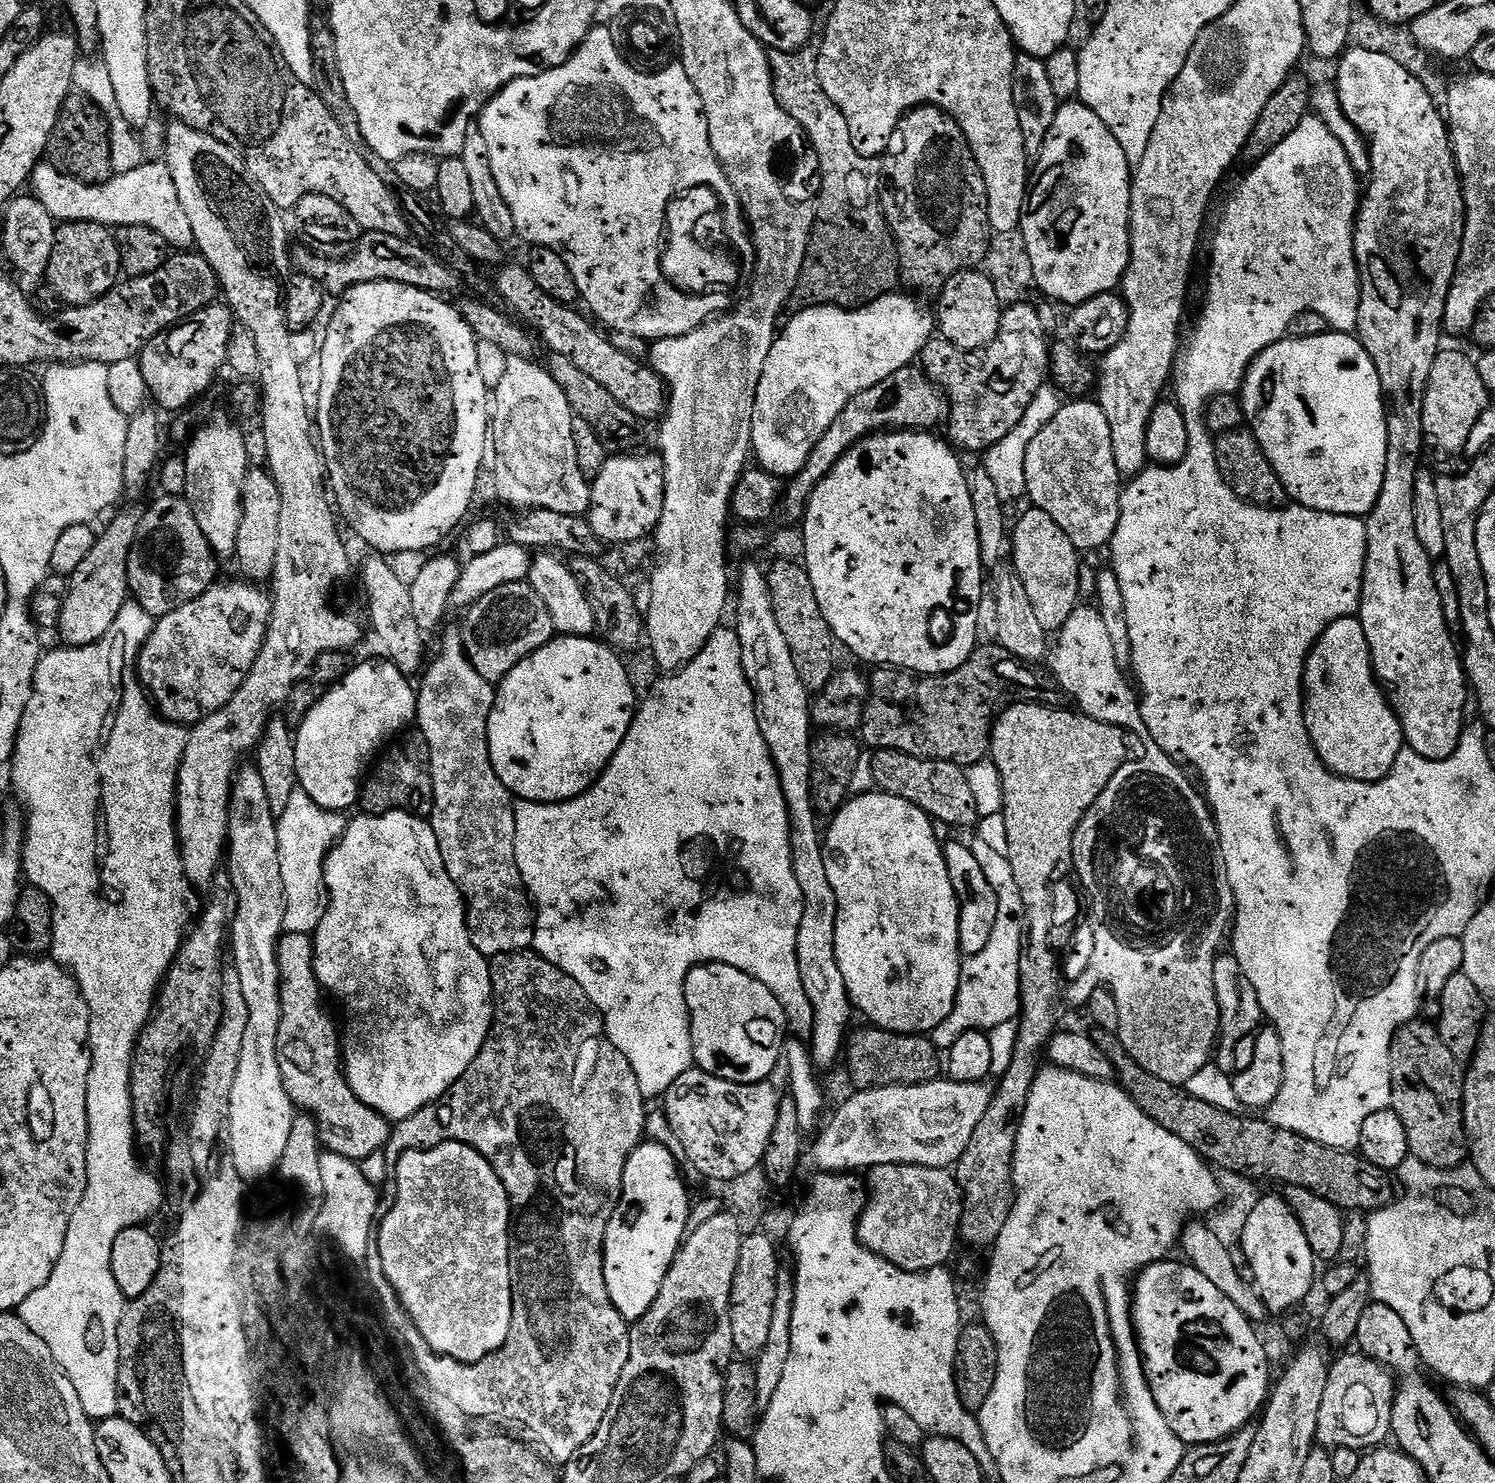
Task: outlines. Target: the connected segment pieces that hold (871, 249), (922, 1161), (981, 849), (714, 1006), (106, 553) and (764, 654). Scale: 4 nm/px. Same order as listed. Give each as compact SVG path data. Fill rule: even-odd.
M771 50L768 53L768 65L772 71L772 89L786 114L798 122L805 134L807 143L816 152L821 168L821 190L815 201L816 224L808 237L808 253L792 292L792 298L786 308L795 314L807 308L818 308L822 304L831 304L834 308L864 308L878 298L891 296L897 291L896 283L901 283L900 255L896 249L896 239L888 228L884 211L880 205L882 187L882 168L873 157L858 154L854 142L850 142L850 126L842 118L842 110L826 98L826 90L818 82L816 56L807 51L783 52Z
M939 1078L920 1085L886 1085L884 1088L862 1089L853 1091L852 1097L837 1110L832 1116L832 1121L825 1128L817 1140L816 1145L809 1147L806 1152L806 1164L820 1174L856 1174L863 1170L871 1170L878 1166L890 1166L891 1164L913 1164L914 1166L926 1166L927 1168L951 1169L962 1158L966 1146L970 1146L970 1138L974 1138L974 1130L978 1130L978 1122L982 1122L982 1114L986 1114L986 1106L990 1106L994 1088L991 1083L960 1084L951 1078Z
M973 839L970 844L978 866L986 873L986 882L996 888L998 894L998 922L990 933L990 942L978 954L967 957L960 965L960 981L956 1005L946 1019L930 1033L930 1039L940 1050L947 1050L967 1032L991 1030L1002 1022L1016 1020L1020 1015L1020 954L1024 950L1026 935L1026 909L1022 894L1014 882L1014 870L1010 870L1007 857L1002 857L988 843Z
M700 964L684 983L684 1005L688 1007L692 1026L692 1058L695 1067L701 1068L706 1074L726 1082L762 1084L771 1077L768 1075L775 1070L776 1063L781 1063L786 1043L784 1011L778 998L774 998L774 994L770 994L770 990L766 990L758 978L742 974L742 970L734 966Z
M124 508L120 516L116 516L97 535L94 550L86 554L86 558L78 565L78 570L68 581L66 606L62 606L62 618L58 625L58 633L65 645L70 648L81 648L97 644L114 626L114 618L118 618L118 610L129 603L128 563L130 550L134 546L134 538L138 534L138 526L144 517L144 508Z
M748 564L740 572L740 601L736 604L734 630L742 646L744 673L756 699L758 730L762 730L762 738L766 738L766 746L772 755L788 807L794 876L798 878L798 886L802 886L804 899L802 926L798 926L798 974L802 974L802 986L806 986L810 1006L814 1006L814 1026L810 1033L812 1062L817 1069L824 1070L834 1067L836 1059L839 1056L841 1059L845 1051L846 1037L850 1032L848 1019L854 1016L854 1009L848 999L842 970L838 970L834 942L838 902L834 886L830 886L830 878L826 878L822 824L820 828L821 821L812 802L810 754L814 725L810 693L802 678L798 678L790 646L786 646L786 637L778 626L778 618L774 618L765 569L760 569L756 564Z

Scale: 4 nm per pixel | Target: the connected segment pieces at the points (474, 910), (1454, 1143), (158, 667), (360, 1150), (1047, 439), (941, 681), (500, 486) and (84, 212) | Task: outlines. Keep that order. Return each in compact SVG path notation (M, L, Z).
M459 627L443 629L440 653L432 665L423 669L424 681L418 684L416 694L416 718L418 730L430 746L430 766L434 782L434 802L430 823L434 838L438 838L438 850L442 850L442 862L450 878L464 895L468 914L468 933L478 950L489 958L516 953L527 953L534 945L536 913L528 889L522 882L518 862L514 854L516 837L516 805L514 797L498 778L488 753L488 719L496 701L496 688L482 678L464 653L464 634Z
M1417 1018L1410 1024L1403 1024L1396 1032L1396 1037L1392 1039L1392 1106L1391 1109L1396 1112L1398 1118L1402 1120L1403 1126L1406 1128L1406 1138L1409 1140L1409 1153L1411 1159L1426 1162L1428 1168L1459 1168L1469 1159L1468 1155L1468 1139L1466 1138L1466 1130L1464 1129L1464 1074L1465 1069L1462 1067L1461 1061L1454 1058L1454 1054L1450 1054L1450 1050L1446 1050L1446 1042L1442 1042L1439 1031L1435 1027L1432 1028L1428 1024L1423 1024L1423 1019Z
M213 583L201 596L175 608L170 614L159 617L152 625L152 633L140 651L138 675L144 691L148 693L155 709L173 724L195 726L204 717L214 714L242 686L250 674L254 662L264 645L268 623L272 617L272 597L264 592L259 583L240 584Z
M284 932L276 948L280 975L278 1070L293 1105L316 1121L321 1145L347 1160L362 1162L388 1145L389 1121L370 1110L350 1090L342 1067L342 1032L324 1009L325 993L314 970L314 940L306 933Z
M1076 398L1071 402L1065 403L1058 410L1058 414L1054 414L1051 422L1038 433L1038 438L1034 438L1034 442L1030 442L1030 450L1026 450L1026 496L1032 499L1031 503L1043 510L1046 514L1050 514L1050 518L1054 518L1054 522L1058 522L1058 526L1062 526L1062 530L1066 530L1066 538L1070 538L1070 542L1074 542L1074 546L1081 553L1087 554L1095 548L1111 545L1112 535L1116 533L1118 526L1118 518L1120 517L1120 493L1122 491L1122 477L1118 470L1118 462L1114 462L1114 442L1112 441L1112 427L1106 418L1106 414L1102 410L1102 406L1092 398Z
M981 643L958 670L945 676L917 676L899 668L877 667L873 671L876 673L867 677L868 698L859 739L872 750L898 750L914 758L950 762L968 769L989 755L992 726L1009 704L1061 703L1061 687L1052 674L1017 660L999 643L991 643Z
M509 356L506 362L506 375L494 390L494 403L490 408L490 448L496 451L496 492L509 504L512 510L527 510L541 508L542 510L558 510L558 514L571 516L584 516L591 506L591 487L589 481L584 479L582 470L578 470L578 458L574 455L574 430L572 429L572 407L566 402L566 394L562 394L562 386L554 382L547 367L543 363L535 364L535 359L526 356Z
M41 162L36 165L32 172L30 181L31 195L36 197L52 219L57 222L94 222L95 224L106 224L109 226L119 226L122 224L145 224L150 226L150 230L158 230L162 238L173 249L188 250L193 247L194 241L190 230L190 218L186 218L186 210L182 210L182 202L178 202L178 190L174 186L174 178L170 174L167 163L152 164L145 162L138 166L138 170L130 170L121 176L113 175L112 179L105 184L87 184L73 176L67 176L64 172L58 171L51 162Z

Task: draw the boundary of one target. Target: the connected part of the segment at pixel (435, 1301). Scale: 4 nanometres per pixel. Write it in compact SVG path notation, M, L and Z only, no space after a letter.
M450 1142L402 1154L394 1170L396 1201L378 1224L382 1270L412 1319L416 1334L440 1356L476 1364L506 1342L512 1321L510 1242L512 1207L494 1166L465 1144Z

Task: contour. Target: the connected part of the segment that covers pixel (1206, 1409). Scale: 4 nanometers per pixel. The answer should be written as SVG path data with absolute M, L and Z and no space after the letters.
M1172 1258L1159 1260L1158 1263L1152 1264L1135 1277L1132 1294L1132 1327L1136 1330L1136 1342L1140 1346L1140 1358L1144 1362L1144 1373L1148 1379L1150 1390L1154 1394L1154 1402L1158 1402L1158 1410L1162 1410L1170 1430L1174 1430L1174 1434L1178 1434L1178 1438L1185 1446L1213 1444L1232 1436L1239 1428L1249 1427L1261 1415L1270 1395L1268 1352L1264 1349L1259 1334L1252 1329L1255 1328L1253 1321L1248 1320L1246 1314L1242 1314L1242 1310L1238 1310L1238 1306L1234 1306L1234 1302L1230 1302L1230 1298L1226 1298L1226 1294L1222 1294L1222 1290L1217 1290L1203 1274L1198 1274L1198 1270L1191 1264L1187 1262L1175 1264L1174 1261L1175 1259Z

